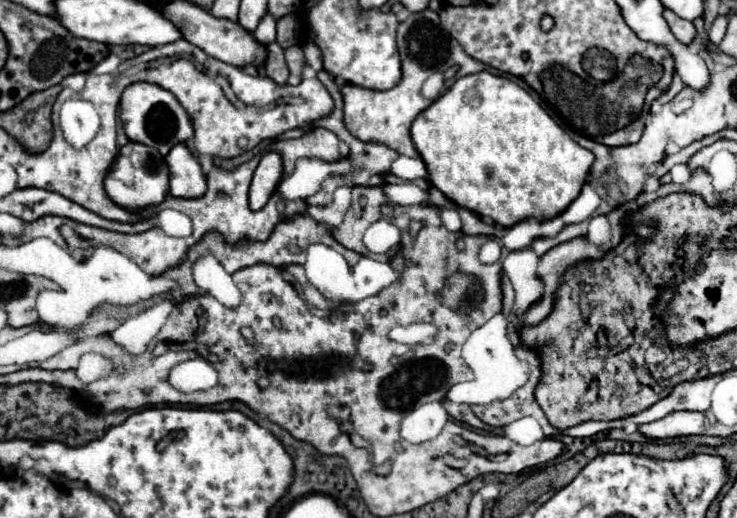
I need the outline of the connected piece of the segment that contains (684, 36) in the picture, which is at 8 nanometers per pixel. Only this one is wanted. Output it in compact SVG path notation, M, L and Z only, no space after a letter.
M671 9L665 11L665 19L667 19L671 31L675 33L675 37L677 37L679 41L683 41L683 43L691 43L693 37L697 35L695 25L693 25L691 21L687 21L687 19L681 19L681 17L675 15Z

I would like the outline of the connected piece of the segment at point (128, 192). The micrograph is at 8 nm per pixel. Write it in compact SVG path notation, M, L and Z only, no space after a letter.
M129 141L125 147L121 147L119 157L115 159L109 175L105 177L105 191L113 203L131 211L149 205L159 205L169 191L169 169L165 165L163 155L143 143Z

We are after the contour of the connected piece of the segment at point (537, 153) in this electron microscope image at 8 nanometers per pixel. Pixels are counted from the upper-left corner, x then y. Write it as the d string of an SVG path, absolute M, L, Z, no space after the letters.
M489 71L459 77L439 99L415 117L411 139L425 161L431 185L459 207L487 215L503 227L513 227L529 217L543 221L563 213L579 195L595 159L593 153L575 143L525 89Z

